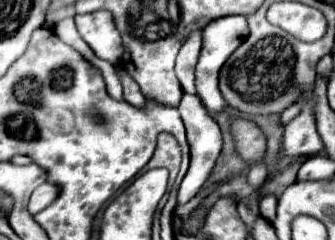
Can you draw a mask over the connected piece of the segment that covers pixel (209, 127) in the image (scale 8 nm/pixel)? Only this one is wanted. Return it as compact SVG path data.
M184 93L182 101L178 105L178 111L180 111L182 121L186 125L186 137L188 137L188 145L190 145L190 169L188 169L188 173L182 179L180 189L178 189L178 203L186 203L204 187L208 175L212 173L212 167L222 151L222 133L220 133L218 123L210 117L210 113L206 111L206 107L202 105L198 95Z

